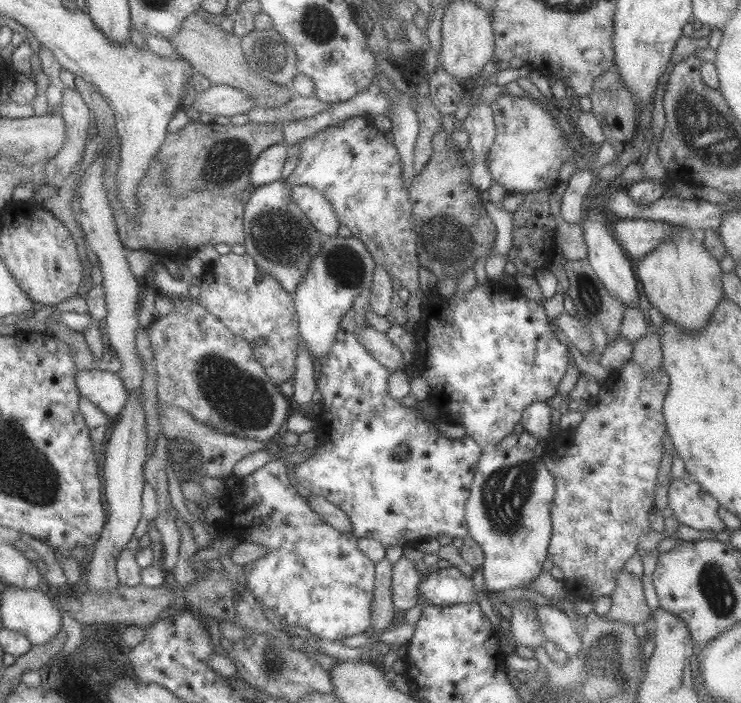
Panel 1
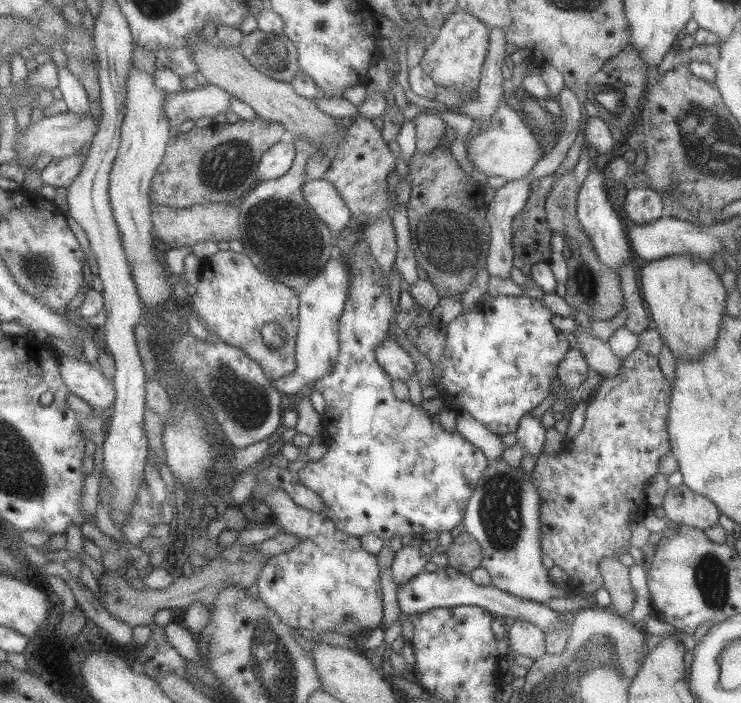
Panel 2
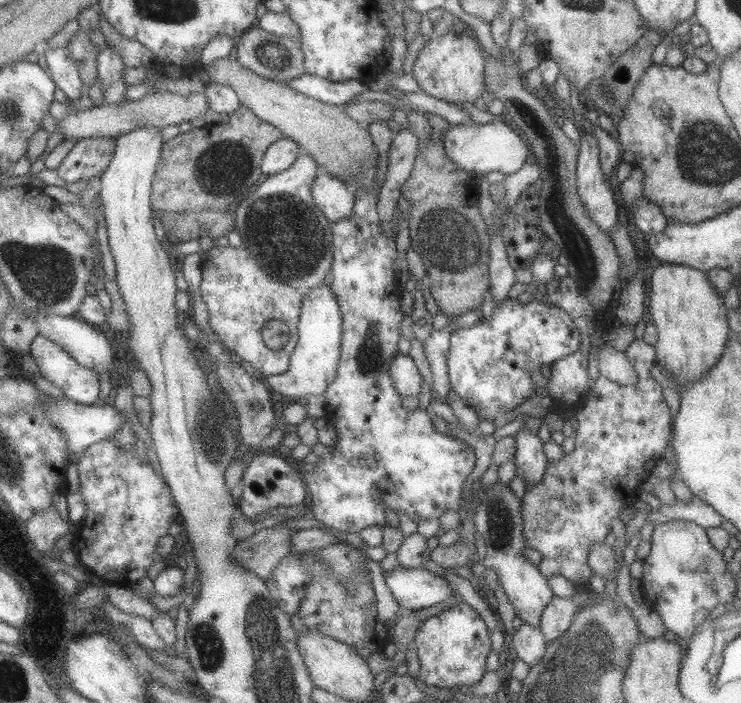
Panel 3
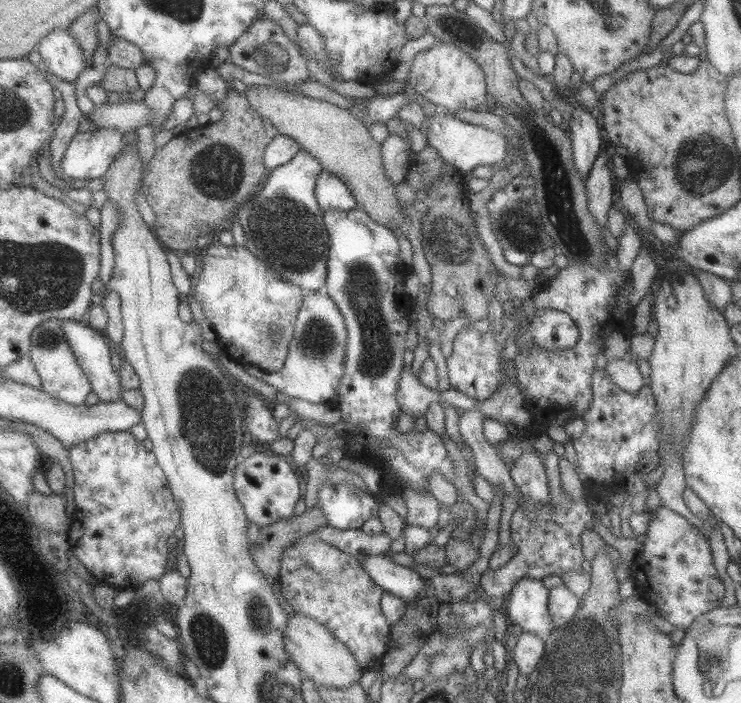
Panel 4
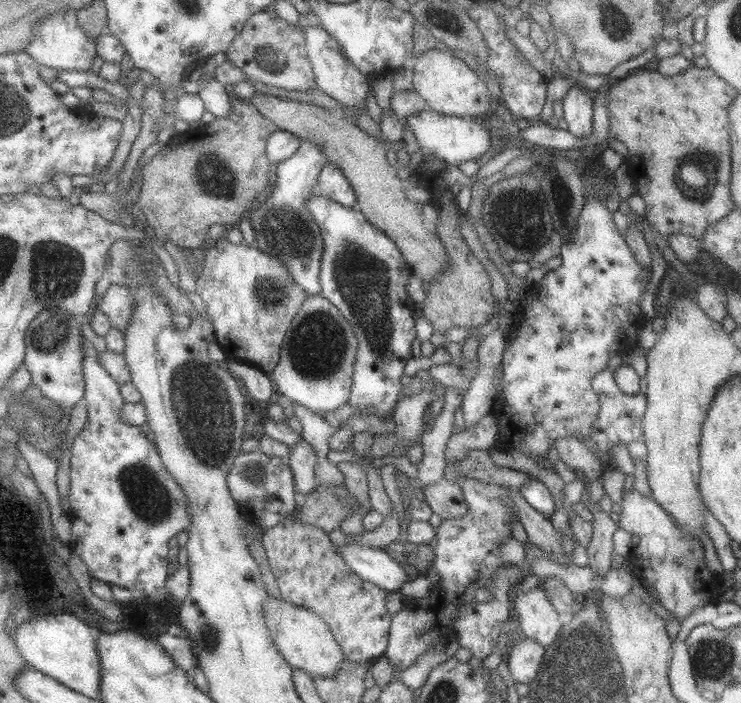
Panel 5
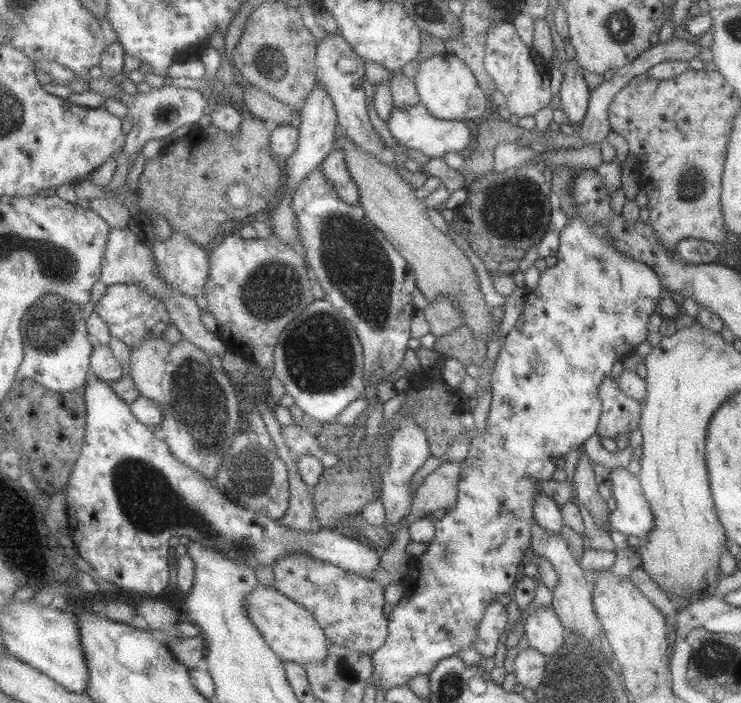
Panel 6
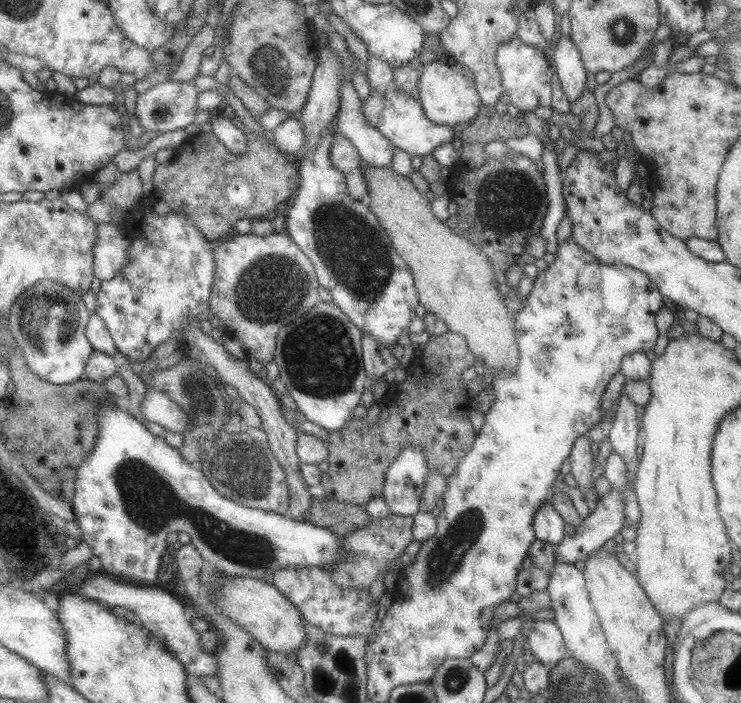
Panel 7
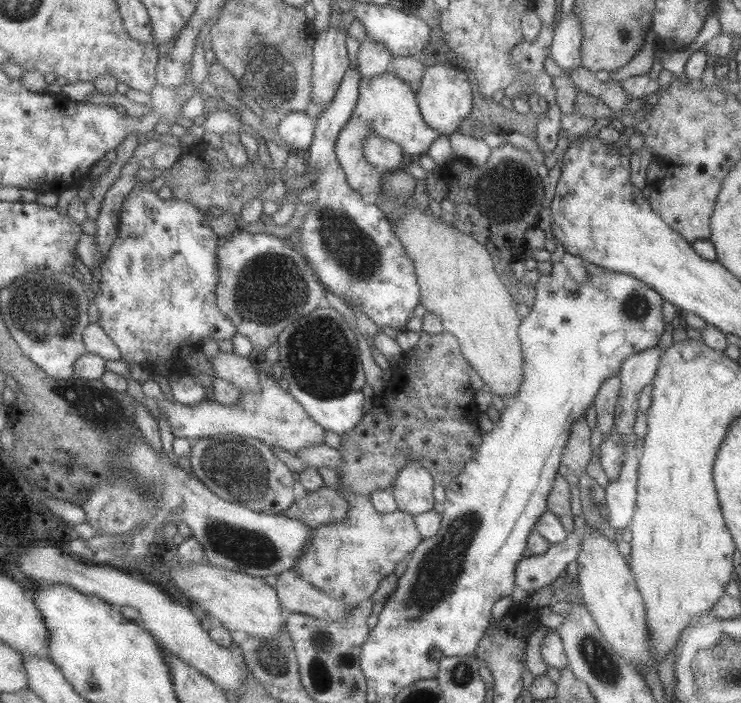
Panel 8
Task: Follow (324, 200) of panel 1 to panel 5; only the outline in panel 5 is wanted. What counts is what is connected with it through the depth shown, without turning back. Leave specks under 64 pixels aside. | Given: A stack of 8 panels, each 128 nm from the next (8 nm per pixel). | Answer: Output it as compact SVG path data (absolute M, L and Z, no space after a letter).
M328 161L318 179L318 190L327 198L360 211L358 194L341 168Z

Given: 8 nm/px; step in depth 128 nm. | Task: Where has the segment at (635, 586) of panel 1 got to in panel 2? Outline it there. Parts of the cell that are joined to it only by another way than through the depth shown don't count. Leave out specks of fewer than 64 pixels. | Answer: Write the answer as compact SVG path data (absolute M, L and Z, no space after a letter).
M604 557L599 560L599 575L610 596L609 608L619 616L630 619L635 594L629 583L629 569L617 559Z

